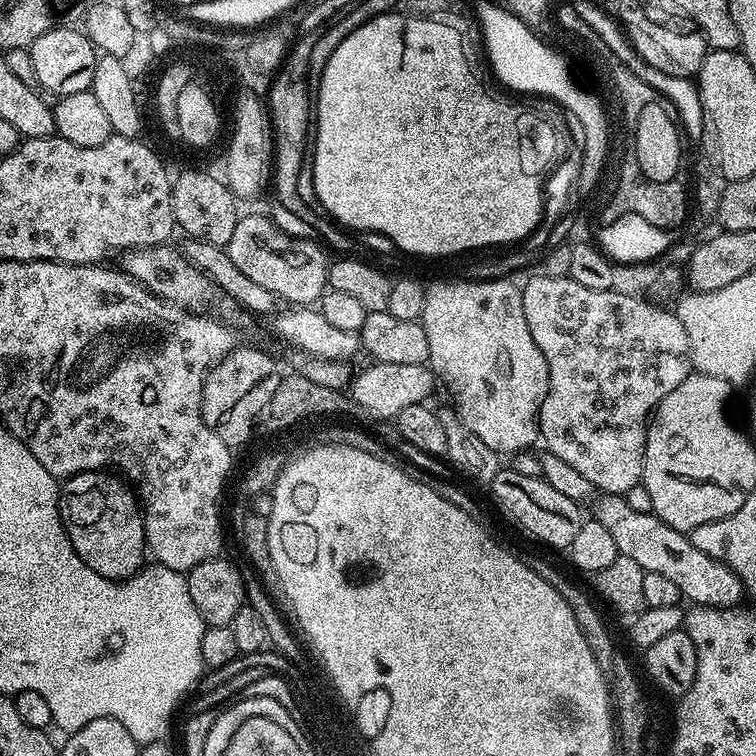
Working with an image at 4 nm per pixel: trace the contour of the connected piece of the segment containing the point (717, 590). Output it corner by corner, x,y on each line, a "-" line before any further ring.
600,494
595,497
595,504
594,519
610,530
620,555
634,558
645,572
666,574
666,578
678,585
685,601
693,600
693,605
710,608
734,608
741,603
745,595
744,586
734,570
721,560
702,554
702,550
698,550
685,533
666,526
666,522
659,520
655,514
638,514
638,510
630,510
623,496

